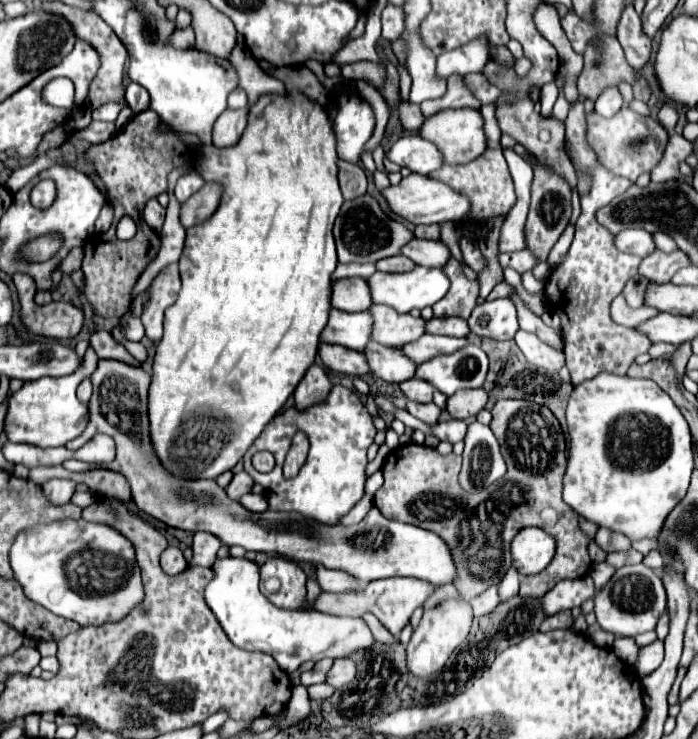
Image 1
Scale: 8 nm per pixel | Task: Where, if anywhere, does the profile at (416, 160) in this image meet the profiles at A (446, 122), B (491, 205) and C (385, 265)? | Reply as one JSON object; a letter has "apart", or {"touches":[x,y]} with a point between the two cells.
{"A":{"touches":[435,144]},"B":{"touches":[437,169]},"C":"apart"}

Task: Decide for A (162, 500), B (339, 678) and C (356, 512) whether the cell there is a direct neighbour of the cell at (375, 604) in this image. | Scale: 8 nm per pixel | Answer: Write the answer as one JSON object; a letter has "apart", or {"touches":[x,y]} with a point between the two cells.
{"A":{"touches":[403,576]},"B":"apart","C":"apart"}

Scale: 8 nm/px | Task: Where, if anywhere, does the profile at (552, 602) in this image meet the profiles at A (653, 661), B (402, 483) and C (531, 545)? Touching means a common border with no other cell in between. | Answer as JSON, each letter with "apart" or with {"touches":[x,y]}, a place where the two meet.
{"A":"apart","B":{"touches":[563,579]},"C":"apart"}

